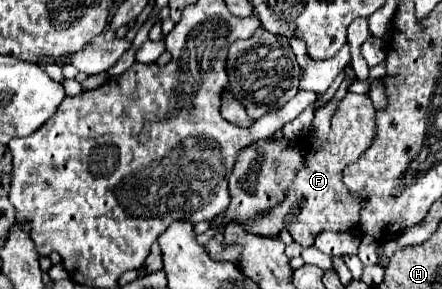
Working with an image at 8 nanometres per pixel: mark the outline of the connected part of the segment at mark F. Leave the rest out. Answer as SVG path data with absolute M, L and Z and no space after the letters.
M347 94L339 102L331 118L329 136L325 140L317 140L313 134L305 138L303 166L295 172L295 182L285 192L283 202L273 206L265 216L237 224L241 224L251 234L267 236L267 238L277 238L283 230L287 230L291 238L299 242L303 248L313 246L315 238L321 232L349 232L357 228L359 212L367 196L353 194L343 184L343 170L347 164L357 162L359 156L373 144L373 140L375 140L375 108L369 96Z

